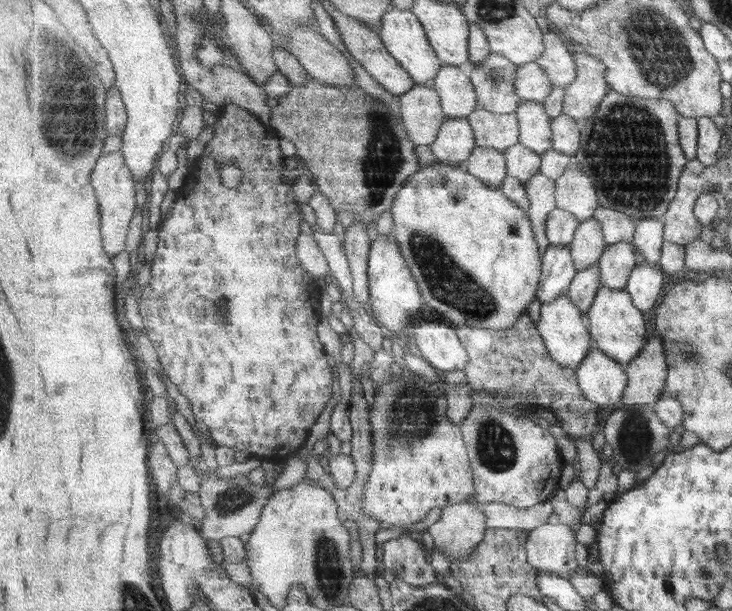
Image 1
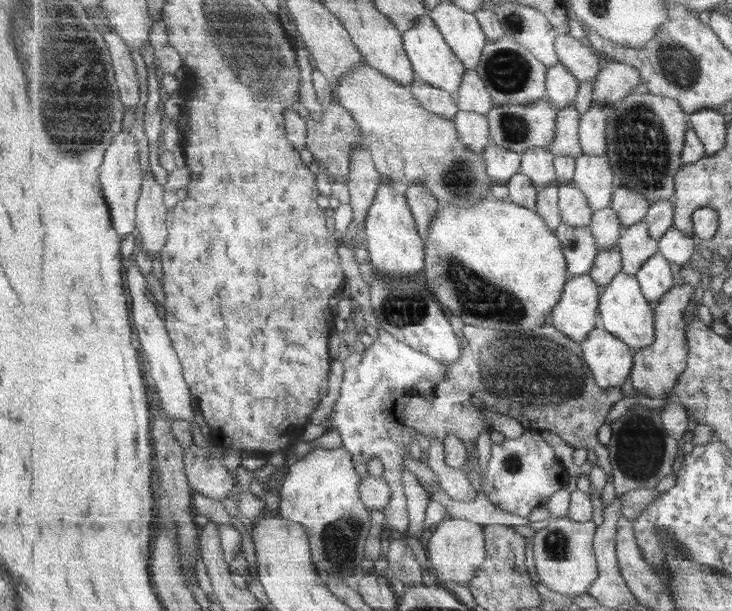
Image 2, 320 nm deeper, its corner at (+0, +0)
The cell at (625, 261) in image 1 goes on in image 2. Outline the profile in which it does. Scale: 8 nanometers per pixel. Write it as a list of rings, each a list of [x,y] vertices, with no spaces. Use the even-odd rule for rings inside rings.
[[[645,221],[622,227],[618,248],[623,257],[622,271],[636,275],[649,258],[660,252],[660,242],[649,232]]]

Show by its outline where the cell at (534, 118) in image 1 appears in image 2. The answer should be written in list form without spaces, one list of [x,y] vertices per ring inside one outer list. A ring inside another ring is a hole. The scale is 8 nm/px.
[[[574,105],[557,112],[556,140],[549,150],[555,155],[567,155],[577,158],[584,154],[580,143],[581,114]]]

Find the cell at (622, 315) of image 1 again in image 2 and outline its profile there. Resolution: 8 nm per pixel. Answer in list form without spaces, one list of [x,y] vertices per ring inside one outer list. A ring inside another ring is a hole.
[[[621,271],[604,288],[600,295],[599,310],[600,325],[617,335],[635,352],[651,346],[656,341],[656,318],[654,310],[649,306],[649,300],[636,275]]]

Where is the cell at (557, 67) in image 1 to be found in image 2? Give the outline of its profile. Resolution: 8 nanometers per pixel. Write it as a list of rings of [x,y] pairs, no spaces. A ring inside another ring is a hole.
[[[558,35],[556,49],[560,62],[571,70],[579,82],[594,82],[598,78],[604,60],[596,56],[595,50],[585,40]]]

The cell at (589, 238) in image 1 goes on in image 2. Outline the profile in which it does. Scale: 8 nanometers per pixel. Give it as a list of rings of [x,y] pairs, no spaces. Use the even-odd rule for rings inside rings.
[[[613,207],[594,211],[590,225],[600,251],[618,247],[623,226]]]

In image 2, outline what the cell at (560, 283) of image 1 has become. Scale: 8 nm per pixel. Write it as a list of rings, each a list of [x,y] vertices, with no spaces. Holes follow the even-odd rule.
[[[563,223],[556,235],[563,246],[570,276],[589,275],[600,252],[592,226],[574,227]]]

